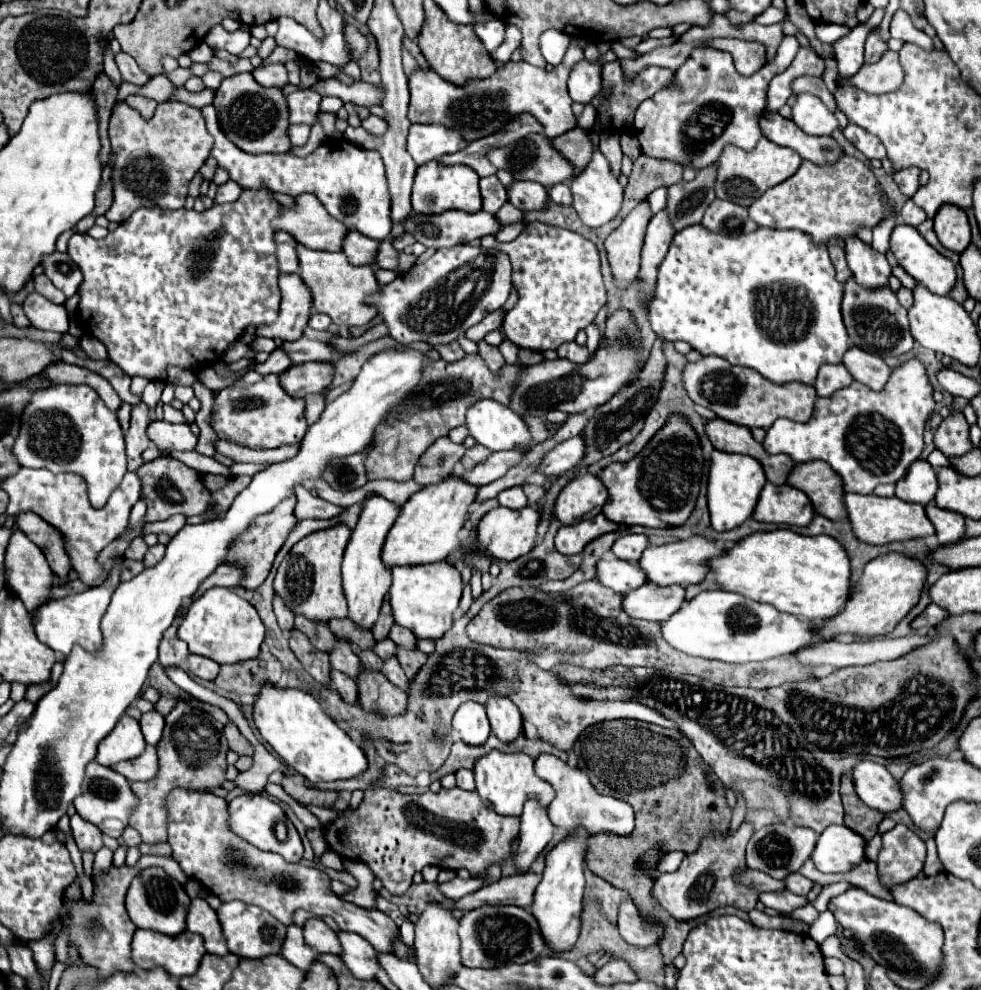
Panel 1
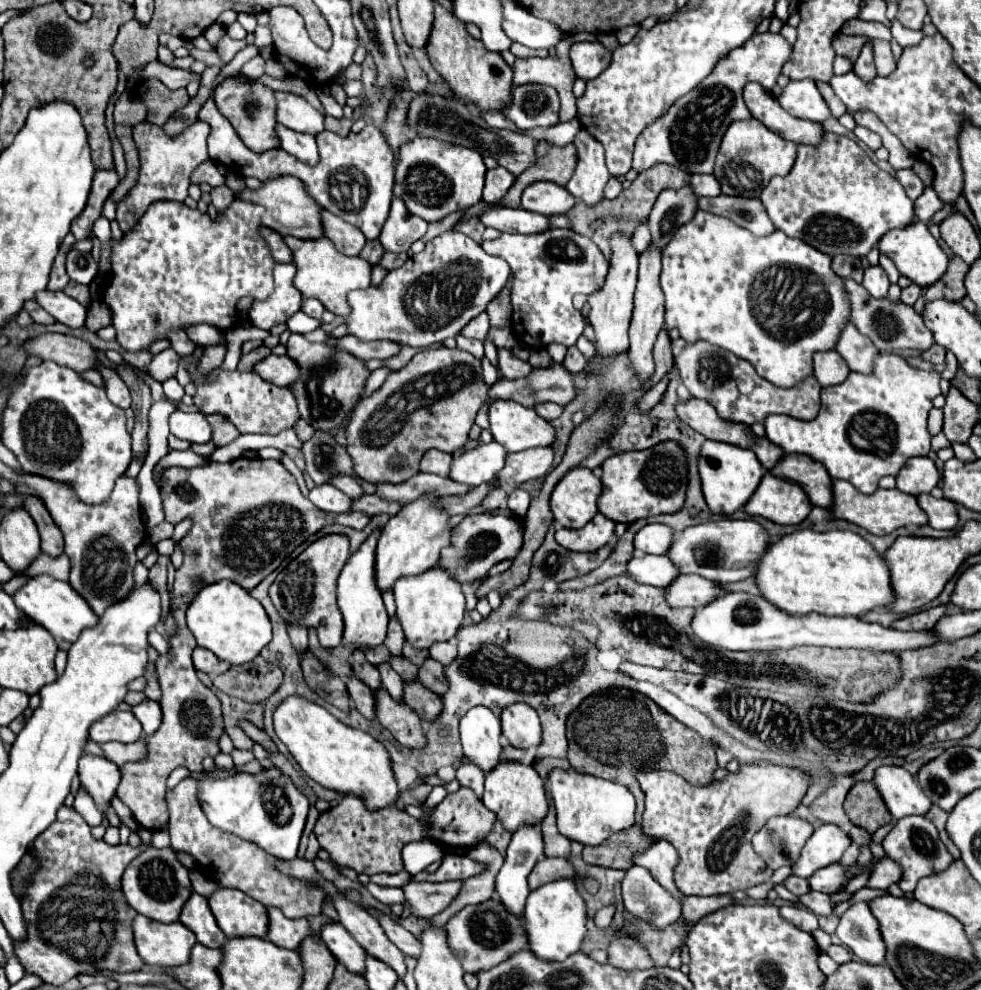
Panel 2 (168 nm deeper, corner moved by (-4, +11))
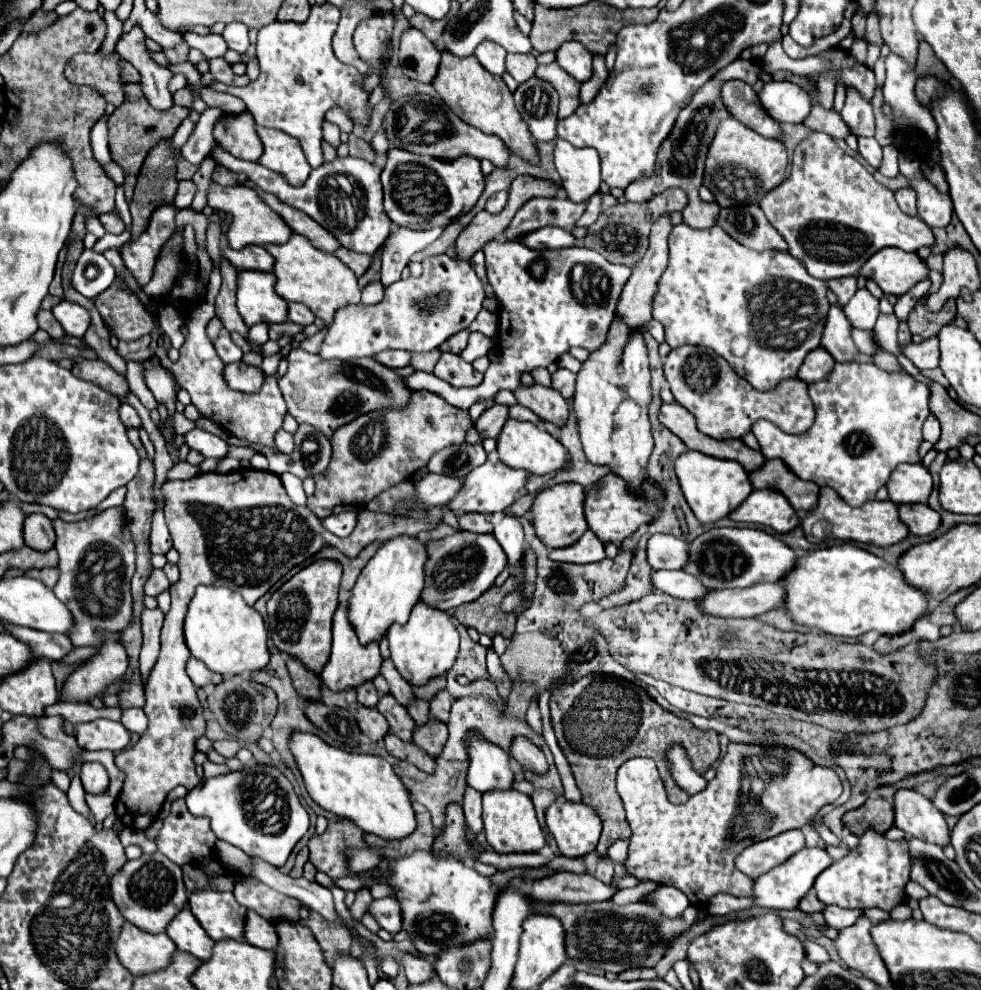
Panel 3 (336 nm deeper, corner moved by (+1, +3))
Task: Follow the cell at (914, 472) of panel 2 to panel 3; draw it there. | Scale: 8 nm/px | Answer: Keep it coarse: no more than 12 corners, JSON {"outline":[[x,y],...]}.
{"outline":[[901,463],[887,481],[889,499],[927,501],[933,481],[923,463]]}

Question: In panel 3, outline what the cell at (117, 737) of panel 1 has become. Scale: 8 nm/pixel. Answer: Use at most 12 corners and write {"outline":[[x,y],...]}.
{"outline":[[119,721],[75,725],[81,749],[123,751],[129,731]]}

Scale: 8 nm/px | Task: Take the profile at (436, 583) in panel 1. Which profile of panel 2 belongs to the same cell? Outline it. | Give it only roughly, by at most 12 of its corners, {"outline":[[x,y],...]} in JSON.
{"outline":[[440,565],[392,591],[418,649],[452,639],[466,611],[462,585]]}

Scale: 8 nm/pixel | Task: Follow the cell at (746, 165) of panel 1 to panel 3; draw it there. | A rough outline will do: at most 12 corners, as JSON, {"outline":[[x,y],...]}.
{"outline":[[719,123],[703,185],[721,207],[759,203],[787,169],[779,139]]}

